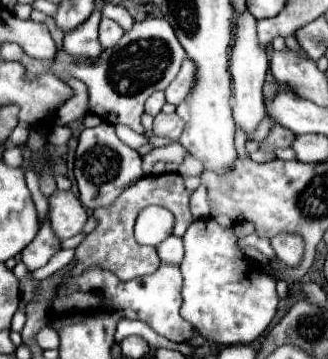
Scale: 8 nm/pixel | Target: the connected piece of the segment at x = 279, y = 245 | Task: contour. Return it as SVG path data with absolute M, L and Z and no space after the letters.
M279 233L271 237L271 247L275 249L277 257L287 263L289 267L297 267L303 257L303 239L301 235L293 233Z

